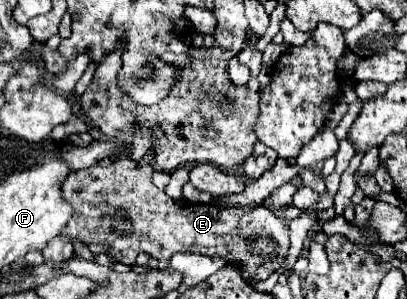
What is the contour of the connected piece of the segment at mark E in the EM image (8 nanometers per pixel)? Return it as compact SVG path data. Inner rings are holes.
M119 158L113 160L111 166L91 166L79 172L73 172L63 182L63 200L67 200L73 206L73 216L67 222L67 226L61 230L61 236L67 240L81 240L81 244L107 244L107 253L115 262L121 262L125 266L133 266L135 258L141 252L147 252L155 256L157 260L169 260L177 252L195 252L203 256L223 256L229 264L235 264L239 268L241 276L245 280L267 280L273 272L281 268L283 256L277 256L277 250L289 250L289 224L287 220L275 218L267 212L263 214L251 214L243 212L241 208L225 208L217 204L187 204L181 206L173 202L163 190L159 190L153 182L153 168L147 160L131 160L131 158ZM115 210L125 210L133 230L129 234L119 234L110 230L112 217Z

